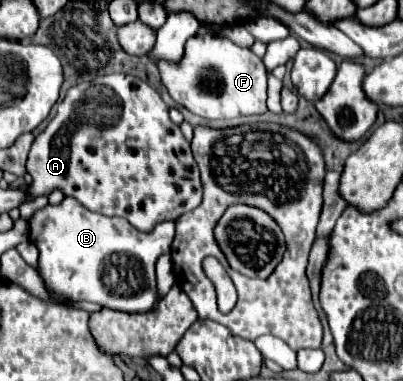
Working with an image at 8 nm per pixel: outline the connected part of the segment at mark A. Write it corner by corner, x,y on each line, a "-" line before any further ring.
126,73
104,75
90,83
74,85
58,105
56,117
34,139
26,167
34,179
28,187
32,195
50,195
54,189
60,189
64,195
76,197
86,209
110,217
124,217
140,231
154,229
160,221
174,221
196,209
202,201
202,181
190,141
182,135
180,125
172,123
168,105
158,91

